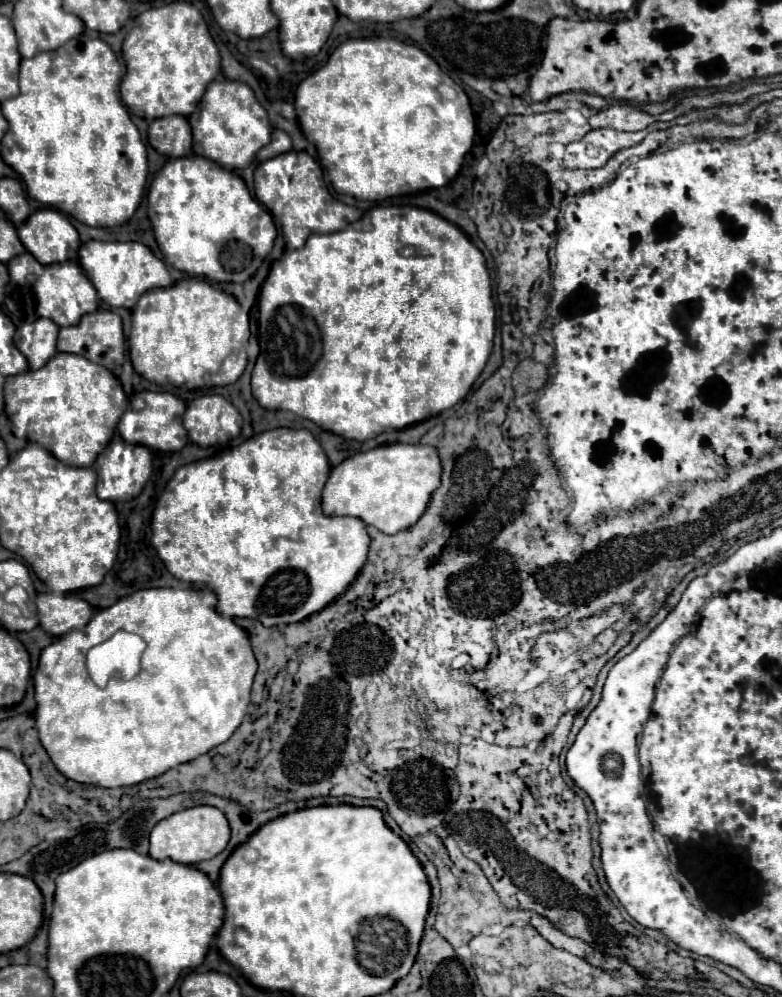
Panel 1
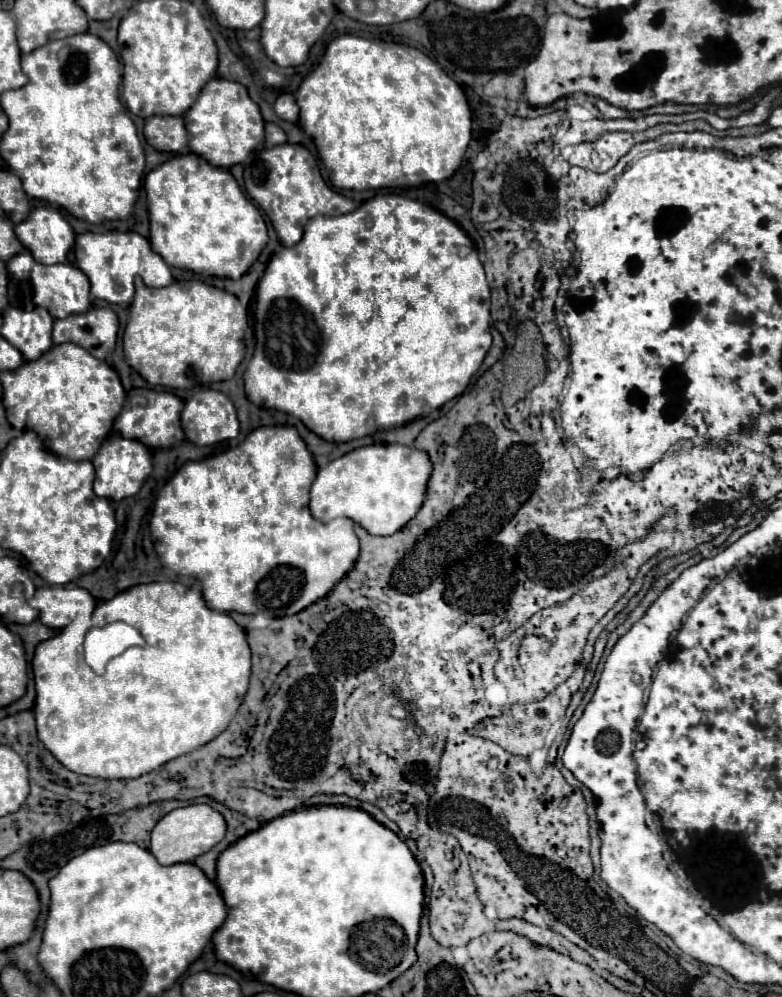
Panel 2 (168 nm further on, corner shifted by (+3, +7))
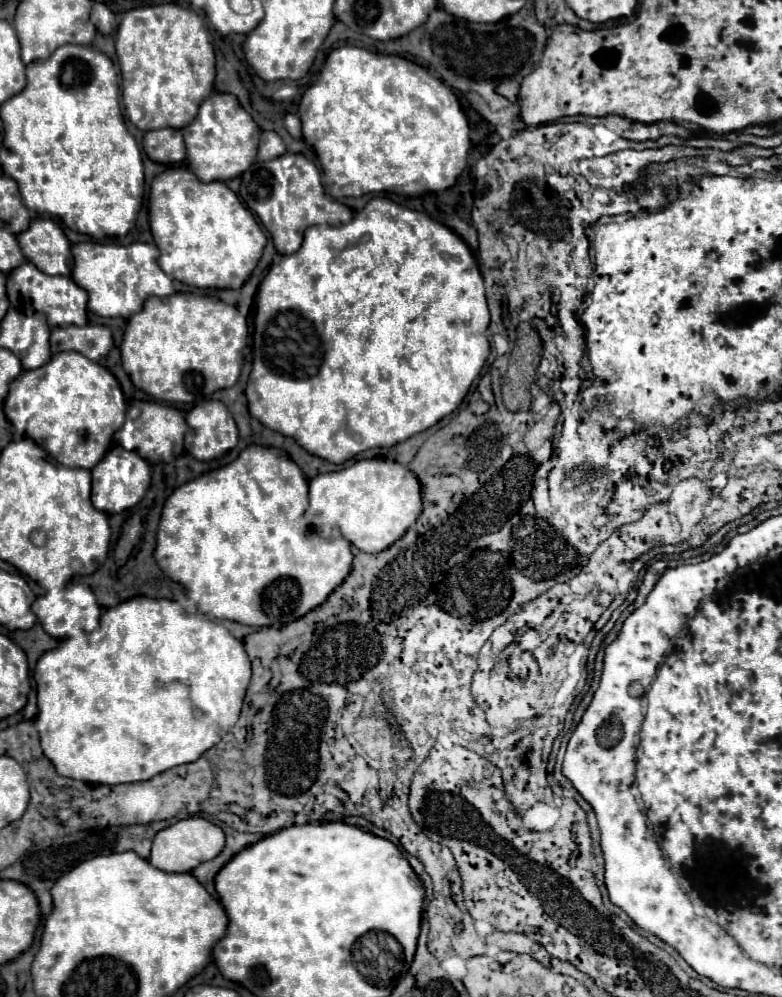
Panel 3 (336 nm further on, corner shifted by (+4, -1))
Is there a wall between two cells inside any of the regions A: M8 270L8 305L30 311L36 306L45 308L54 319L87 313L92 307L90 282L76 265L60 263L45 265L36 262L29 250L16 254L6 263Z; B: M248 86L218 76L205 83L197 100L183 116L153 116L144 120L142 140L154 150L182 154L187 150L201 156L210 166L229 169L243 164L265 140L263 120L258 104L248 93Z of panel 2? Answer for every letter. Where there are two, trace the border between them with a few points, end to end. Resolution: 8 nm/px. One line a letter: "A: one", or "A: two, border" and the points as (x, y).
A: one
B: two, border (183, 117), (184, 128), (187, 132), (188, 149)

